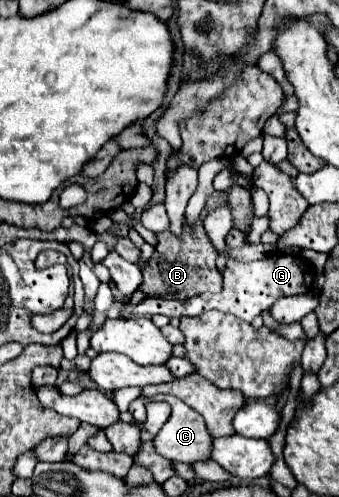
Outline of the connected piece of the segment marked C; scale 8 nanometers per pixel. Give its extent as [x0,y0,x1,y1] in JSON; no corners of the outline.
[154,395,212,463]

